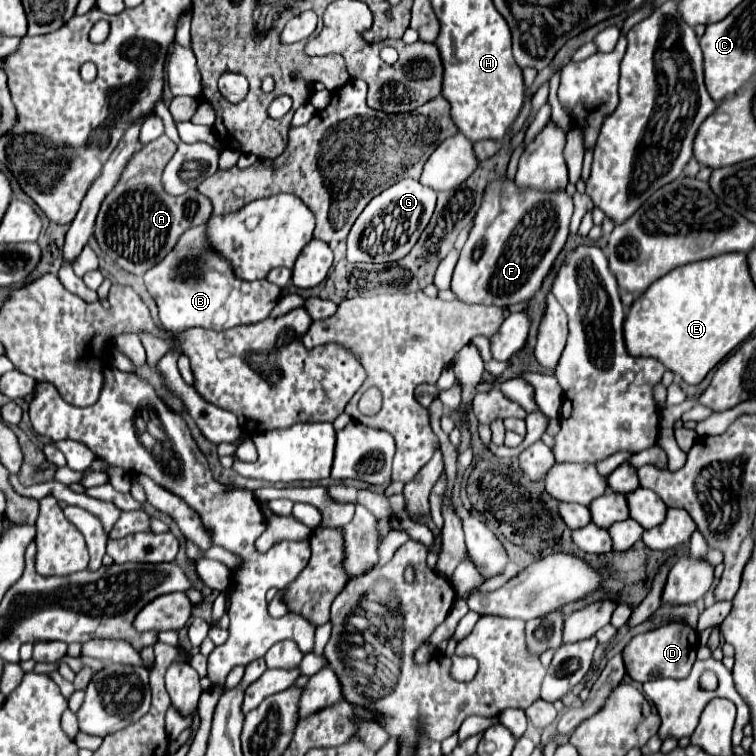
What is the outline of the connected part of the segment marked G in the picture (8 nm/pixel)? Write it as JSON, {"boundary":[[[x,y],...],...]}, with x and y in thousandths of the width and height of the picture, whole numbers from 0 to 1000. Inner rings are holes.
{"boundary":[[[536,235],[520,243],[517,249],[507,251],[485,270],[485,275],[470,291],[459,315],[459,344],[462,347],[525,347],[530,339],[538,339],[541,331],[554,317],[562,299],[567,296],[570,283],[575,278],[575,265],[578,265],[578,254],[546,235]],[[493,288],[515,288],[515,294],[509,294],[515,304],[504,310],[504,315],[509,315],[509,325],[504,325],[499,336],[488,336],[488,331],[478,331],[478,315],[483,315],[483,304],[488,304],[488,294],[493,294]]]}

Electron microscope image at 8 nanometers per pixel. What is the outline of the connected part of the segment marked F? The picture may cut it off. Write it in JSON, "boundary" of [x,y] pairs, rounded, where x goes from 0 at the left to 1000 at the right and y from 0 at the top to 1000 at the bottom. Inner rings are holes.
{"boundary":[[[668,235],[649,241],[602,352],[597,386],[615,402],[663,407],[705,392],[750,320],[755,283],[758,265],[747,254],[716,257],[708,251],[684,251]]]}

